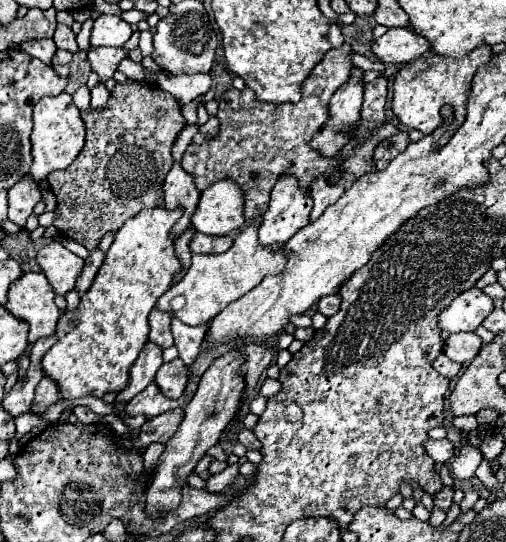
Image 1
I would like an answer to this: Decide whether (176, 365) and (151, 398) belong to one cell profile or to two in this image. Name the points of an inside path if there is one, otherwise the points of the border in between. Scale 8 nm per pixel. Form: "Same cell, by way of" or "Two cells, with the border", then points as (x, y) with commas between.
Two cells, with the border (154, 381), (164, 396), (178, 399), (184, 394), (190, 380)

